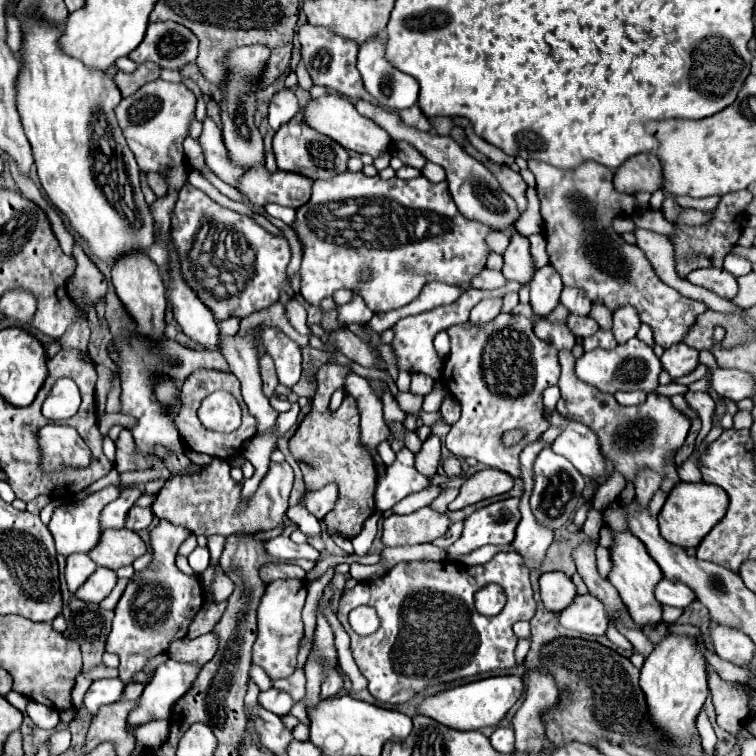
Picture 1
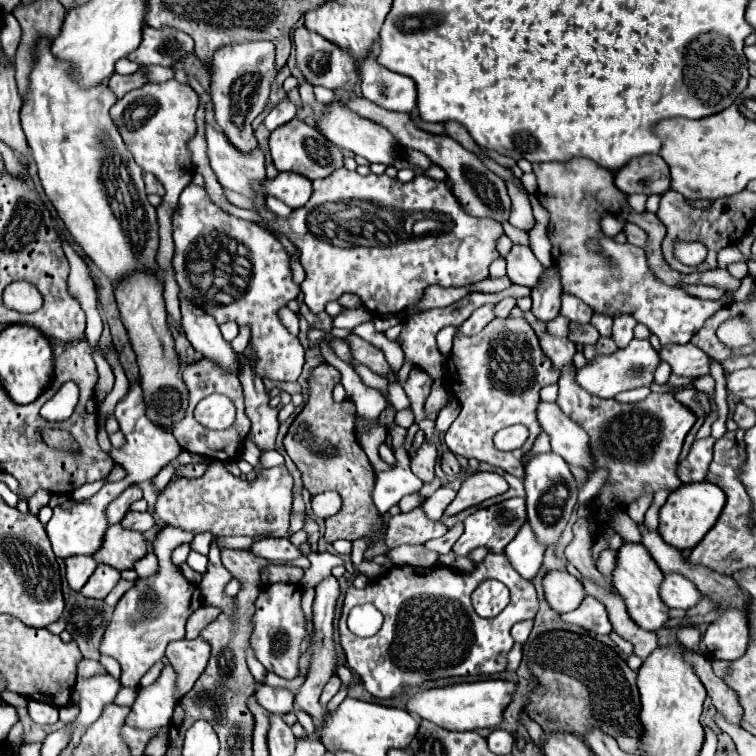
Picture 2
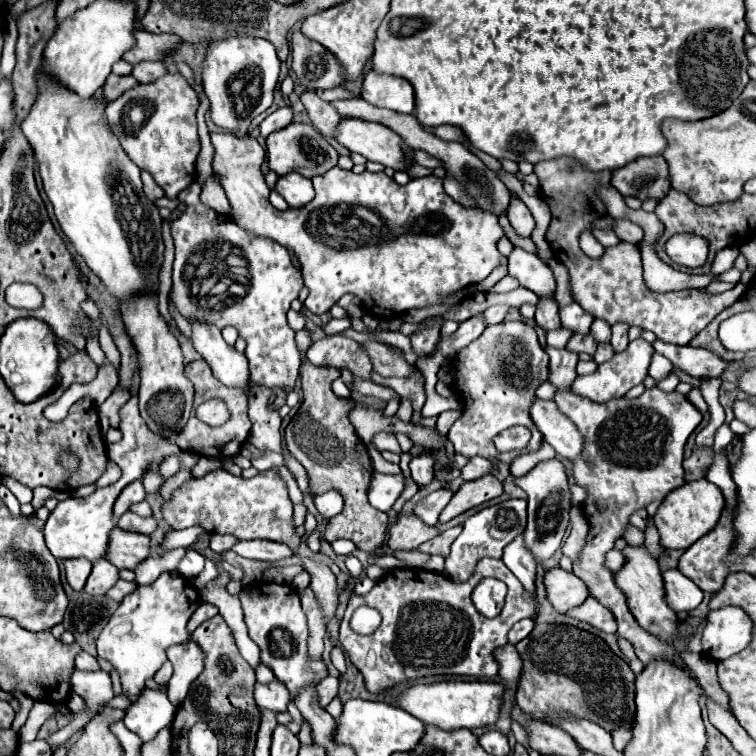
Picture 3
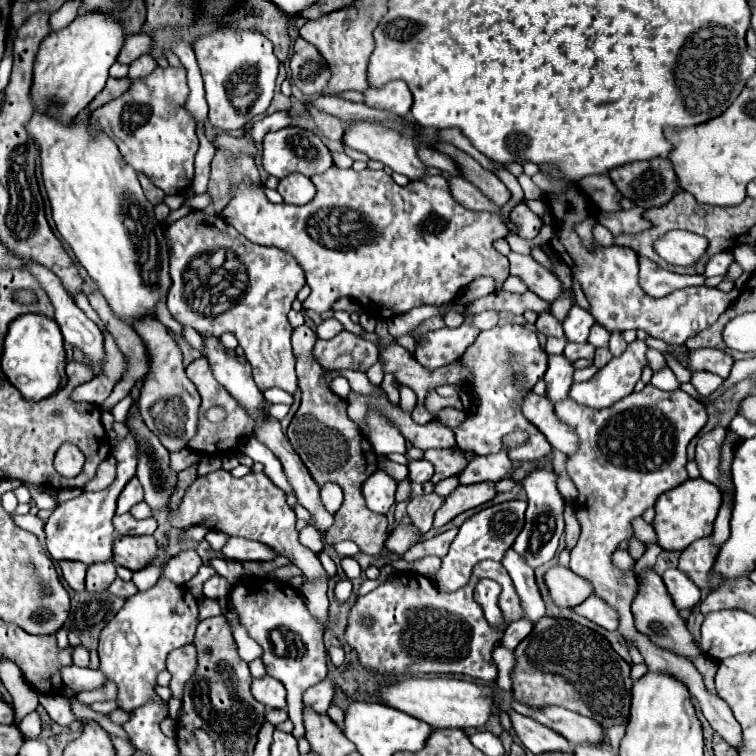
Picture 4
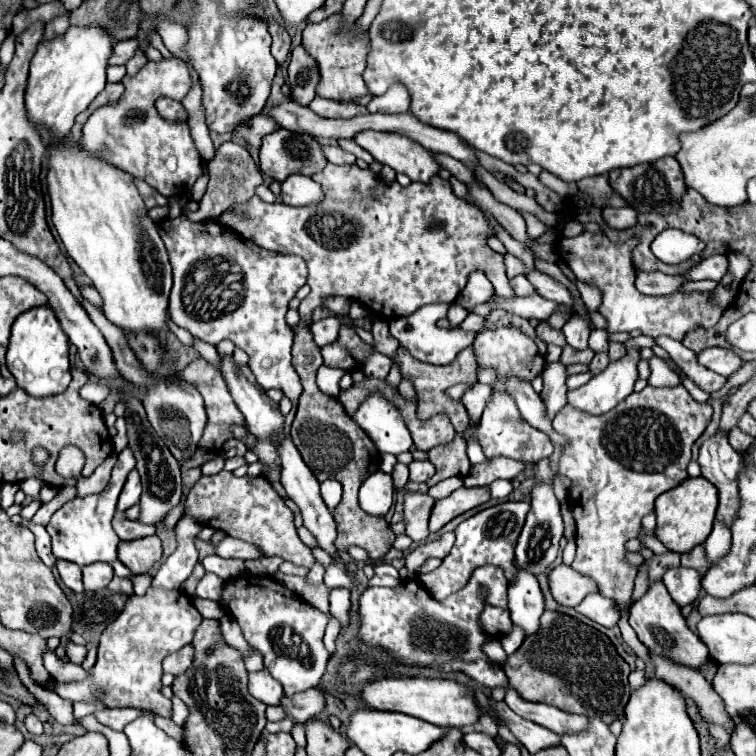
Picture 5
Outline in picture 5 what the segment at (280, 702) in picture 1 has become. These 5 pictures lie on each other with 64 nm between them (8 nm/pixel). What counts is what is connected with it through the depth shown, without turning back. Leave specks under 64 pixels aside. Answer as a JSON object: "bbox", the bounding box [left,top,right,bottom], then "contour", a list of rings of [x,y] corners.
{"bbox":[248,668,284,704],"contour":[[[266,668],[248,676],[248,692],[264,704],[280,704],[280,698],[284,694],[280,682],[274,680]]]}

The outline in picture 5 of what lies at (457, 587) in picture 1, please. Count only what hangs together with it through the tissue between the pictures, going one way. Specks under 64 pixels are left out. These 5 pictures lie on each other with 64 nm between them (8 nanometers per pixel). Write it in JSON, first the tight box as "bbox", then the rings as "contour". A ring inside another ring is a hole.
{"bbox":[358,566,588,736],"contour":[[[498,566],[476,568],[470,582],[460,592],[448,596],[444,602],[434,600],[420,586],[418,578],[402,580],[396,588],[368,588],[360,596],[358,612],[360,612],[362,624],[358,634],[368,646],[386,648],[388,652],[392,652],[394,656],[402,658],[408,664],[422,664],[422,666],[444,670],[444,672],[460,670],[490,690],[504,688],[506,690],[504,702],[516,714],[560,736],[564,732],[580,732],[580,728],[584,730],[588,724],[586,716],[568,714],[558,710],[556,706],[528,702],[522,696],[518,696],[518,692],[512,690],[512,686],[508,684],[504,670],[480,650],[480,646],[490,638],[484,632],[480,632],[480,628],[476,626],[476,618],[486,604],[506,608],[506,592],[508,592],[508,582],[504,572]],[[484,592],[488,592],[488,596]]]}

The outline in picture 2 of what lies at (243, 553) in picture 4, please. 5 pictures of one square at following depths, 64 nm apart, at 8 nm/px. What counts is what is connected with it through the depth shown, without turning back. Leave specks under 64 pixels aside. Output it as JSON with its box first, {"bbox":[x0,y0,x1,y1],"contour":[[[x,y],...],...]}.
{"bbox":[246,538,302,562],"contour":[[[260,538],[260,540],[252,542],[246,550],[252,552],[254,556],[270,560],[270,562],[290,562],[290,560],[302,556],[298,552],[298,548],[290,540],[284,540],[284,538]]]}

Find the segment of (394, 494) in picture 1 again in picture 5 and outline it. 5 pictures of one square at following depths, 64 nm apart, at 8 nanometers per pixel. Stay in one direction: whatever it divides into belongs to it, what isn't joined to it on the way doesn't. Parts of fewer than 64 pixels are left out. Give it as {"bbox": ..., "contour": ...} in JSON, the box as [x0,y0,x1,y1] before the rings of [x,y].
{"bbox":[360,472,394,516],"contour":[[[376,472],[360,486],[360,508],[370,516],[386,516],[394,502],[392,476]]]}

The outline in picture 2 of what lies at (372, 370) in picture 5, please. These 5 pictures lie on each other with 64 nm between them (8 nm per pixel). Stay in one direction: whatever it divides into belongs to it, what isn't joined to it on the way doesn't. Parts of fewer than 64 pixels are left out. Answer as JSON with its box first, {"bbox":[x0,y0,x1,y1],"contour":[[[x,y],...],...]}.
{"bbox":[400,367,432,423],"contour":[[[418,367],[413,368],[406,382],[400,384],[410,400],[410,409],[414,413],[416,423],[426,417],[424,404],[430,394],[432,384],[431,377]]]}

